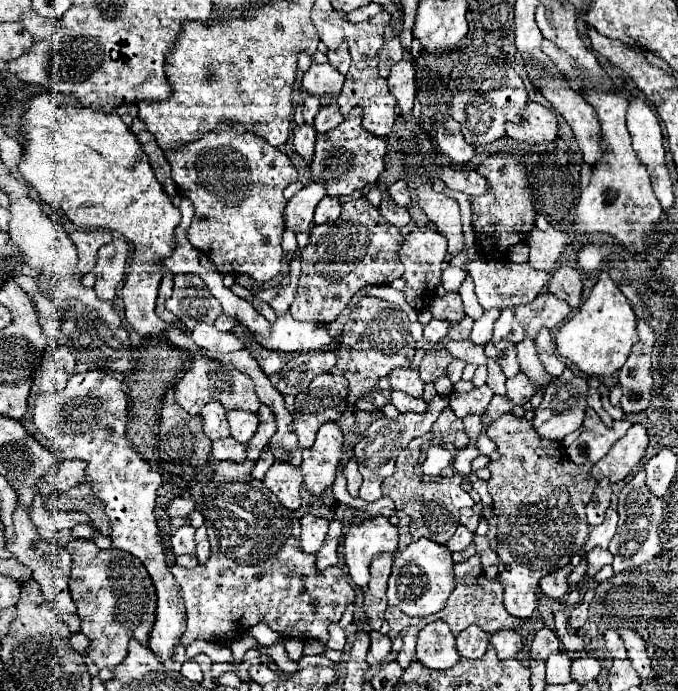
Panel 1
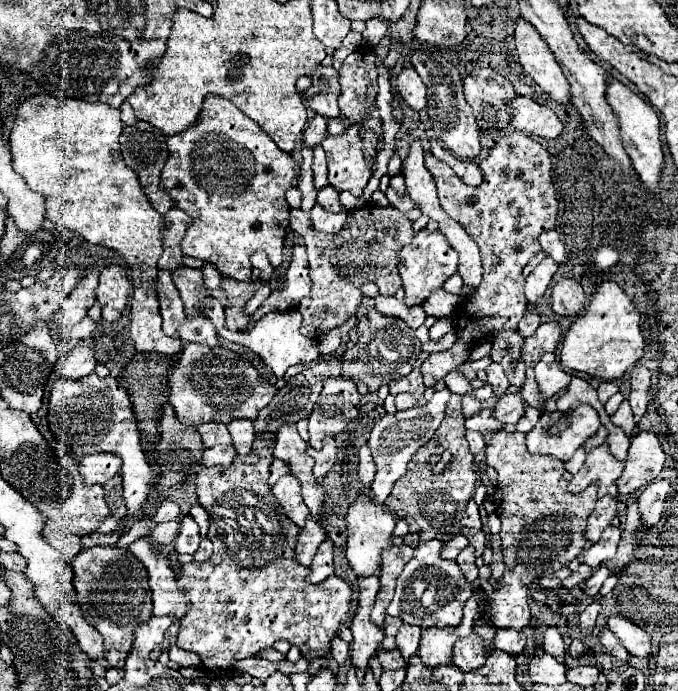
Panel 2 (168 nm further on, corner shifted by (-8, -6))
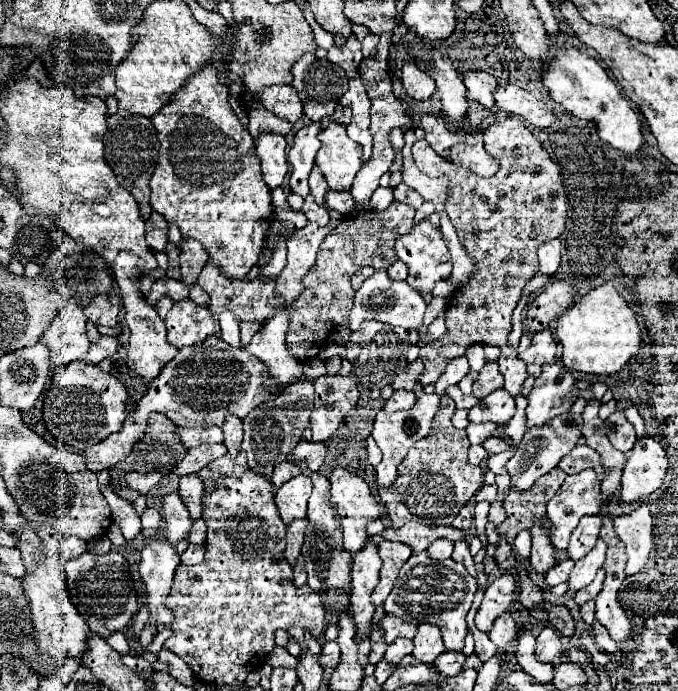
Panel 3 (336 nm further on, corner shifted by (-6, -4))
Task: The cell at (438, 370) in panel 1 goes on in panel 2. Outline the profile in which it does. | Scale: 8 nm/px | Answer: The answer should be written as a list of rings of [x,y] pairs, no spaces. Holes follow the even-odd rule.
[[[531,138],[525,144],[495,144],[489,156],[481,162],[485,178],[477,188],[463,184],[447,164],[435,160],[429,152],[425,154],[425,166],[433,174],[443,210],[479,244],[485,268],[483,282],[477,286],[475,294],[463,298],[455,308],[455,346],[445,352],[429,354],[421,364],[425,386],[435,386],[455,366],[465,362],[469,344],[481,338],[491,338],[493,362],[501,364],[507,370],[509,382],[521,388],[525,382],[525,362],[521,356],[523,336],[517,334],[517,324],[527,312],[527,300],[523,294],[525,276],[521,272],[529,258],[539,252],[539,234],[555,230],[555,224],[561,220],[561,186],[559,174],[553,174],[551,140],[541,140],[539,144]]]

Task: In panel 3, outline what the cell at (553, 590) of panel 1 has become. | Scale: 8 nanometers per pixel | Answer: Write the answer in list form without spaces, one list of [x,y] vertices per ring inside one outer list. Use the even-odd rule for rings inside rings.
[[[533,526],[533,548],[531,548],[531,566],[539,572],[539,574],[545,574],[549,572],[553,566],[555,566],[555,556],[553,556],[553,546],[549,542],[549,536],[545,534],[545,528],[541,526]]]

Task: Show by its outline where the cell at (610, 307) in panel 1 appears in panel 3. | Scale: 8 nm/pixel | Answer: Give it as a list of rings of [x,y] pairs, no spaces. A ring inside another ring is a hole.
[[[611,282],[591,290],[581,300],[573,304],[557,322],[557,338],[563,346],[563,364],[567,370],[587,372],[587,374],[615,374],[625,362],[637,354],[641,346],[637,320],[623,300],[623,296],[615,290]]]

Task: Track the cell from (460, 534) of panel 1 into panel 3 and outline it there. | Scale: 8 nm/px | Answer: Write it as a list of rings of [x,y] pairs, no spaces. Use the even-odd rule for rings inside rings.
[[[435,540],[431,546],[429,546],[429,558],[433,560],[445,560],[445,558],[451,558],[453,554],[453,542],[451,540]]]

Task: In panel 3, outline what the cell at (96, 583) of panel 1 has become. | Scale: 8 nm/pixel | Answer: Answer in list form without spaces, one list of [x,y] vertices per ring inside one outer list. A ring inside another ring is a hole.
[[[117,550],[95,556],[91,552],[81,554],[67,562],[67,586],[75,608],[87,620],[87,626],[103,638],[115,632],[123,632],[139,610],[139,582],[133,580],[125,556]]]

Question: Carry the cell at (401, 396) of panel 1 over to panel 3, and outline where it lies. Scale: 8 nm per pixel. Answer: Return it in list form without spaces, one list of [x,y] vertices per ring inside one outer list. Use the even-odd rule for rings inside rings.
[[[397,390],[397,392],[393,392],[393,396],[385,402],[385,410],[387,410],[387,412],[409,410],[413,404],[415,404],[415,394],[413,394],[413,392]]]

